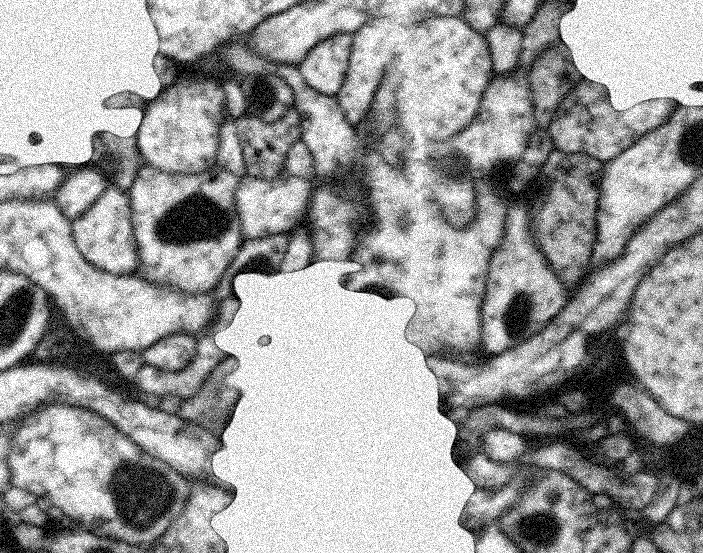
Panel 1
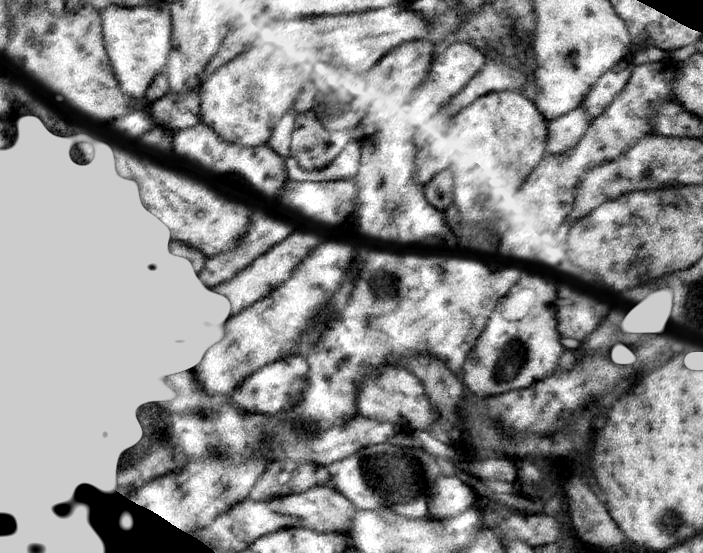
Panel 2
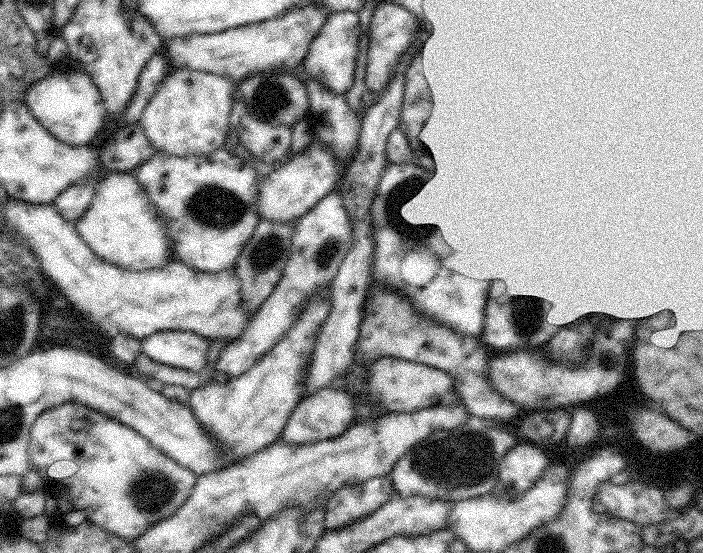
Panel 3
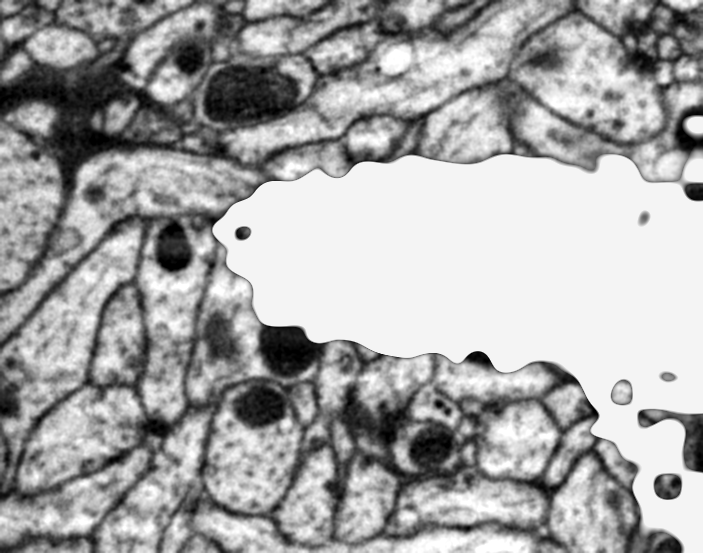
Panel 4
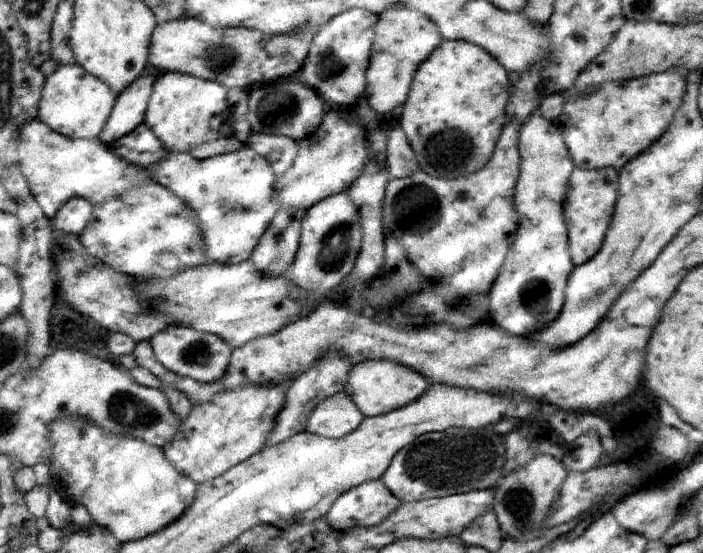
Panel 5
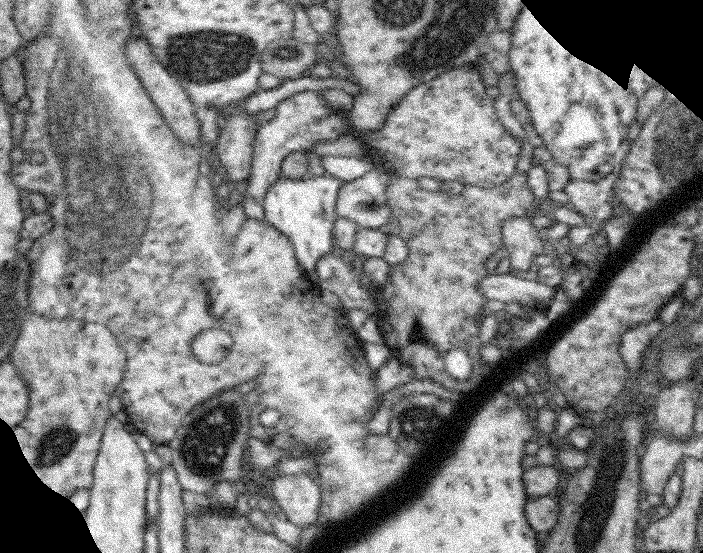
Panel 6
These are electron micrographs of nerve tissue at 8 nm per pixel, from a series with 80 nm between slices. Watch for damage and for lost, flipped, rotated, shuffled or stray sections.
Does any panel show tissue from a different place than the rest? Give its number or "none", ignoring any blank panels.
6

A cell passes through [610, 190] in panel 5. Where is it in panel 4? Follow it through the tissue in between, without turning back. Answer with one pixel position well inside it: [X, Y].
[117, 358]

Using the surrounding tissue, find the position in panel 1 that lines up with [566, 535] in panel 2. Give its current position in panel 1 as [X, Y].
[636, 445]

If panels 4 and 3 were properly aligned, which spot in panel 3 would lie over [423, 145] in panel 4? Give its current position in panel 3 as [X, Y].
[280, 408]

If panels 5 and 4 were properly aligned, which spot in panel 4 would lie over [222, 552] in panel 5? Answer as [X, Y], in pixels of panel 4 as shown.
[480, 1]

